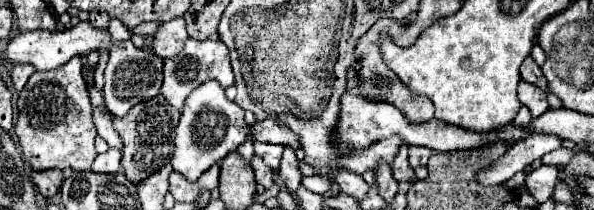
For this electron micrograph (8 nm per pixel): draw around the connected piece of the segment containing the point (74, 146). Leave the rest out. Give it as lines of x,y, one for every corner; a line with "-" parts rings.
72,57
66,65
52,71
36,71
28,79
18,97
16,135
24,161
34,171
66,167
72,167
74,171
90,169
94,157
98,155
94,149
96,129
92,123
92,107
80,57

